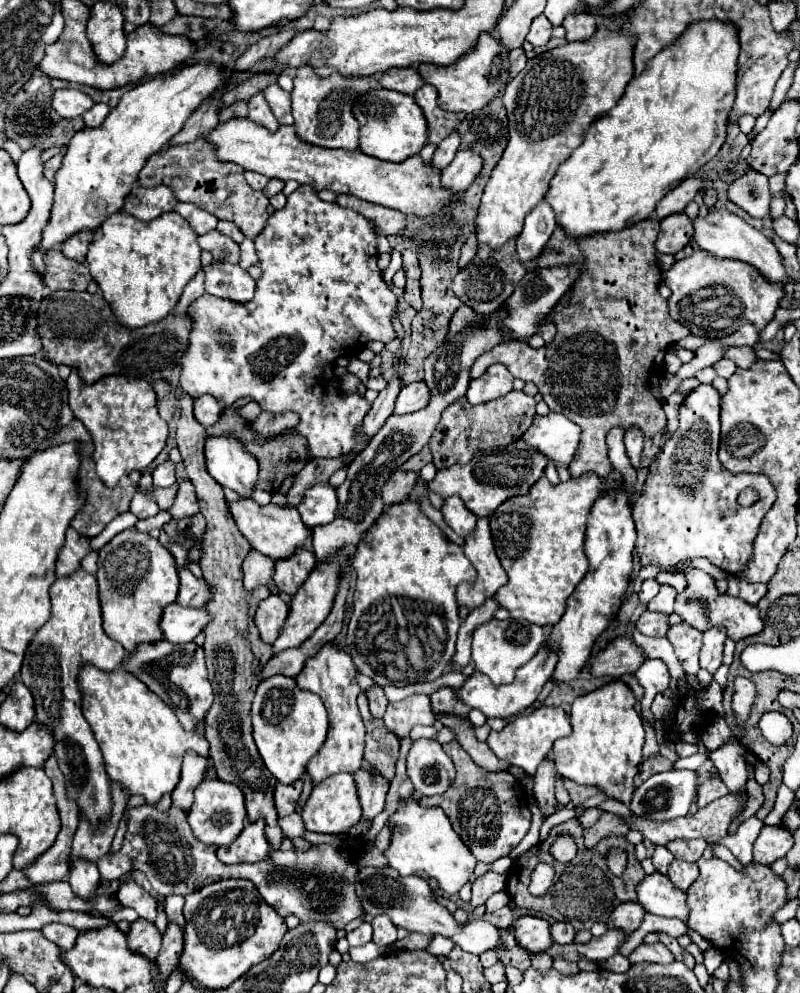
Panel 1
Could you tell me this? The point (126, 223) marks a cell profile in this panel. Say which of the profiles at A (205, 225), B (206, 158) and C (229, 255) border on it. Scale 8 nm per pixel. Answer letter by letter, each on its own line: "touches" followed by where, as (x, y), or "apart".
A: touches (185, 219)
B: touches (161, 184)
C: touches (198, 243)

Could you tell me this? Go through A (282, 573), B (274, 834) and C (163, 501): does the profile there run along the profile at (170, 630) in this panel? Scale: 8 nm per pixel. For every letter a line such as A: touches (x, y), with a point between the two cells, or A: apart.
A: apart
B: touches (208, 618)
C: apart

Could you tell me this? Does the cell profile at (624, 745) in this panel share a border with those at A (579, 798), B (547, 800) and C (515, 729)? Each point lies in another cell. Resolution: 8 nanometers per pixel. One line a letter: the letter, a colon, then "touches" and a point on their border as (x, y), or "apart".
A: touches (584, 784)
B: touches (555, 766)
C: touches (563, 737)

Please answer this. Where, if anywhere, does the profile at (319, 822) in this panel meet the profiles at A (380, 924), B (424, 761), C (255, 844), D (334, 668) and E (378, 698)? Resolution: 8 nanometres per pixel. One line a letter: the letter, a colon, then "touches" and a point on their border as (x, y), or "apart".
A: apart
B: apart
C: apart
D: touches (333, 775)
E: apart

